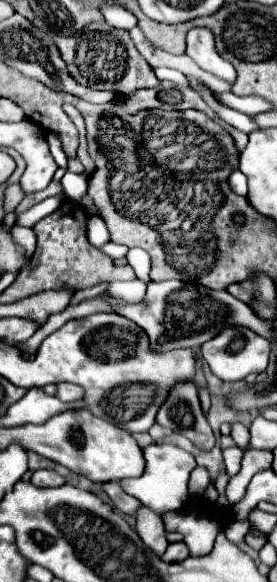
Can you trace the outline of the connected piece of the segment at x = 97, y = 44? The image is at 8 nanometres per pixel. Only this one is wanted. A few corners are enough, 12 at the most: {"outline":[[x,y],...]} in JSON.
{"outline":[[49,31],[73,79],[131,95],[159,85],[127,31]]}

